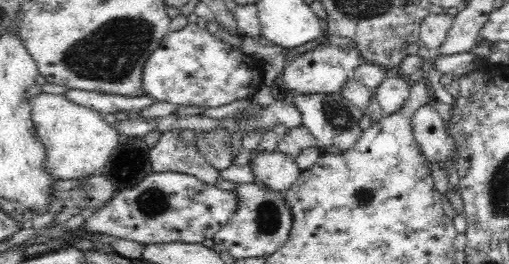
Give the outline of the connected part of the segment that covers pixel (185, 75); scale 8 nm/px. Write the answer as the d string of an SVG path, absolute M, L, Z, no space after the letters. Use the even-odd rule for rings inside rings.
M187 24L183 29L177 31L169 31L161 40L160 46L150 53L150 56L145 60L142 71L142 89L149 97L156 99L156 101L166 101L173 105L181 106L205 106L205 107L219 107L220 105L227 105L228 103L244 100L245 98L252 98L253 95L263 87L263 65L258 64L257 58L246 54L241 49L233 48L229 43L221 40L221 37L211 35L207 28L199 27L197 24Z

